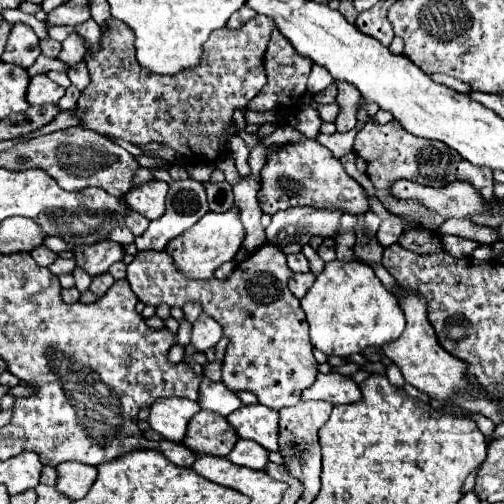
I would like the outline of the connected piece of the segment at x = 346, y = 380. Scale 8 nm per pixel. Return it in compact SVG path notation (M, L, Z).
M337 372L319 374L315 384L305 390L303 400L327 400L331 404L355 404L361 400L361 390L351 376Z

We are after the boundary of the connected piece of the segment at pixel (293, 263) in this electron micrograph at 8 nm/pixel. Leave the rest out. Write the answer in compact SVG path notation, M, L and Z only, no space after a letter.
M303 252L297 254L289 254L287 256L287 264L293 272L309 272L309 260L303 256Z

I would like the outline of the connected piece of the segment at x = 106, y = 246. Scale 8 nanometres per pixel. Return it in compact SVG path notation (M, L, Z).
M103 240L101 244L75 248L75 262L81 270L85 270L89 276L99 276L109 270L111 264L119 262L123 258L123 246L113 240Z

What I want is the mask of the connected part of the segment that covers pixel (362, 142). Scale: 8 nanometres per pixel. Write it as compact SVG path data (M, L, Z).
M391 120L385 126L379 124L365 124L355 138L355 154L361 156L369 168L367 168L367 176L371 178L377 198L381 200L381 204L395 214L411 214L411 216L433 216L431 212L425 212L425 208L421 208L421 204L413 204L413 202L399 202L397 198L389 196L389 186L399 180L399 178L407 178L419 184L427 184L427 186L445 186L449 182L455 180L469 180L473 182L475 188L479 188L481 194L489 196L489 200L493 198L493 174L491 168L477 168L475 164L469 164L467 160L461 160L461 156L457 156L457 152L453 152L453 148L447 148L447 144L441 144L439 140L421 140L419 136L413 136L409 132L405 132L401 128L401 124L397 124L395 120Z

